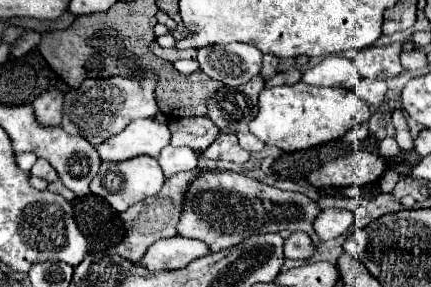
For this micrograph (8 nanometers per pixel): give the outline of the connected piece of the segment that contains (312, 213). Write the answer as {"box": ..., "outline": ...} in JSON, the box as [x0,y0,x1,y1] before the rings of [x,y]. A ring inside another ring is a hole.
{"box":[177,169,319,253],"outline":[[[209,169],[205,171],[205,175],[197,175],[197,179],[189,183],[185,191],[183,213],[177,223],[177,233],[181,237],[203,241],[211,253],[233,247],[249,235],[279,233],[283,229],[303,231],[317,245],[319,237],[313,231],[313,221],[319,211],[319,205],[303,193],[281,191],[241,173]]]}

